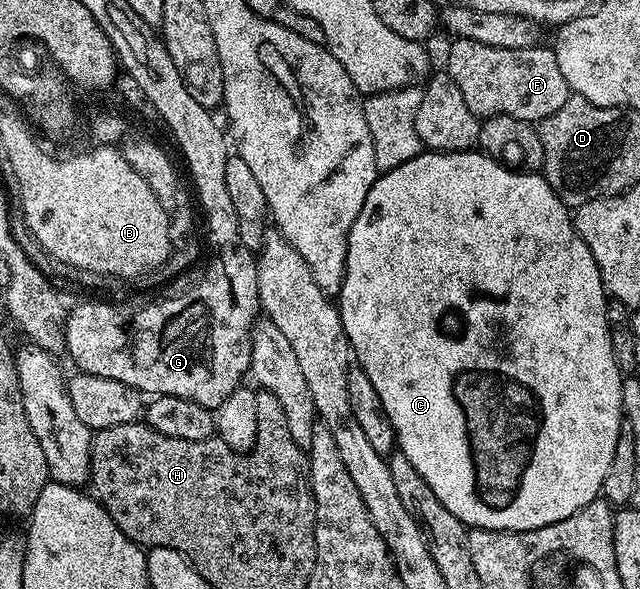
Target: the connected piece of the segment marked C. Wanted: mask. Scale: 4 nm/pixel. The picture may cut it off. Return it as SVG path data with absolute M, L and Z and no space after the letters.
M478 149L469 151L432 151L423 150L421 154L412 157L412 161L404 161L404 165L396 165L396 169L383 171L378 180L368 189L368 197L364 197L364 205L352 221L352 229L348 233L348 253L346 254L346 268L344 269L344 281L336 296L336 306L344 333L350 342L350 349L357 366L368 373L368 381L372 381L376 393L380 393L380 401L384 405L384 413L394 430L397 450L428 481L432 493L444 501L444 509L452 513L461 523L470 529L483 531L527 531L528 529L540 529L544 525L552 525L556 521L564 521L564 517L572 517L584 505L588 505L593 499L599 498L604 476L608 473L608 465L612 465L612 453L616 453L616 437L620 433L620 425L624 422L622 414L622 380L624 374L617 367L616 357L612 351L612 337L609 335L608 317L606 308L608 304L608 292L602 283L602 274L596 265L596 257L592 257L592 249L580 237L580 233L574 228L571 208L560 201L560 197L552 189L548 180L538 173L516 171L497 163L490 155Z

